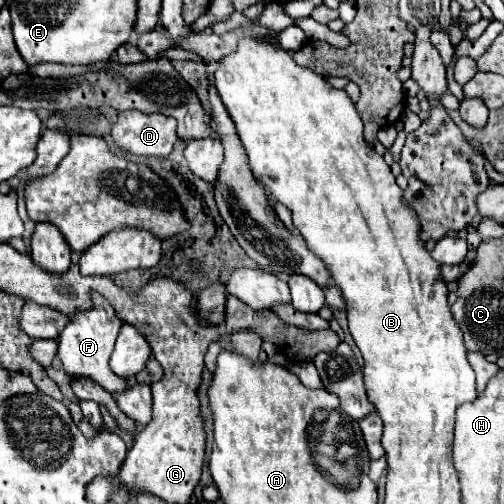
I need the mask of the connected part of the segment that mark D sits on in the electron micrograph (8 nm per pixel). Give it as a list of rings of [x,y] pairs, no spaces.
[[[136,109],[122,111],[112,125],[112,139],[134,157],[168,157],[178,141],[176,119],[160,113],[146,115]]]

